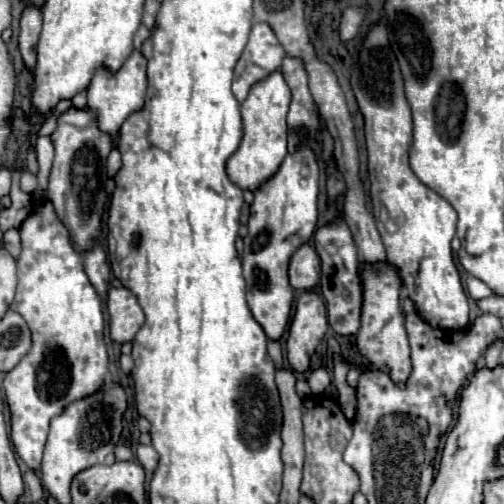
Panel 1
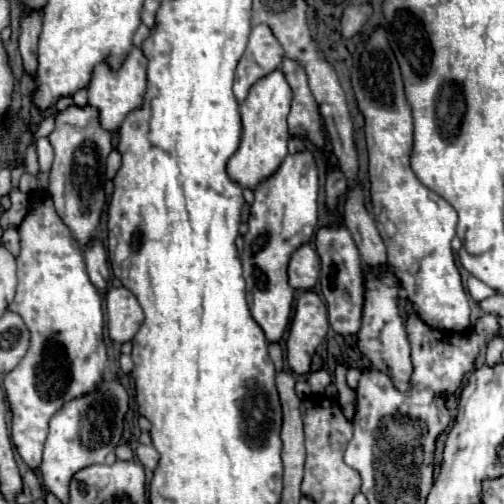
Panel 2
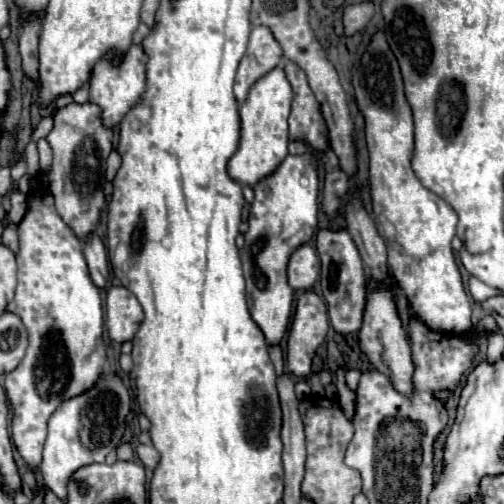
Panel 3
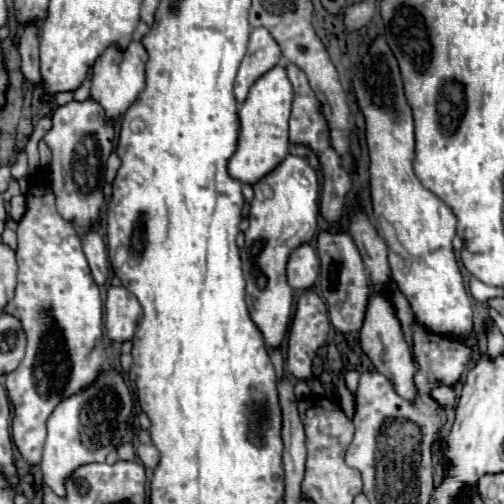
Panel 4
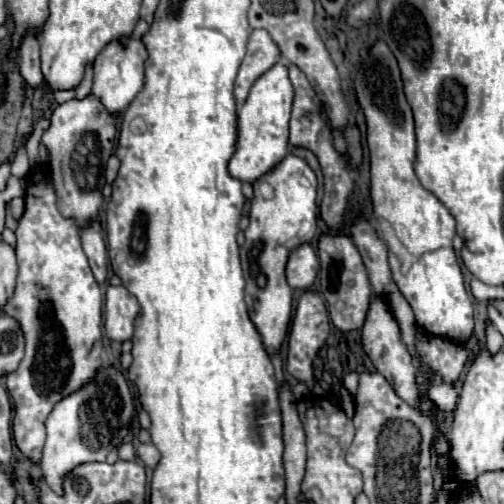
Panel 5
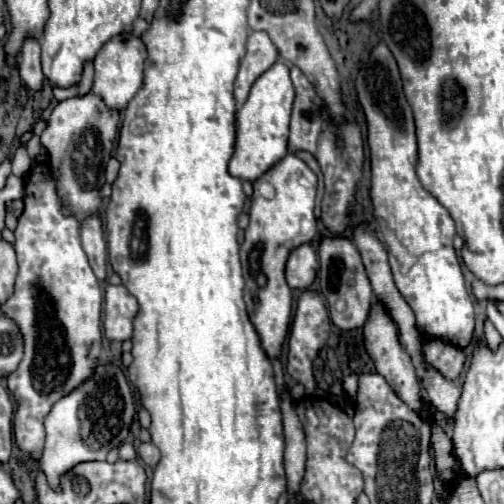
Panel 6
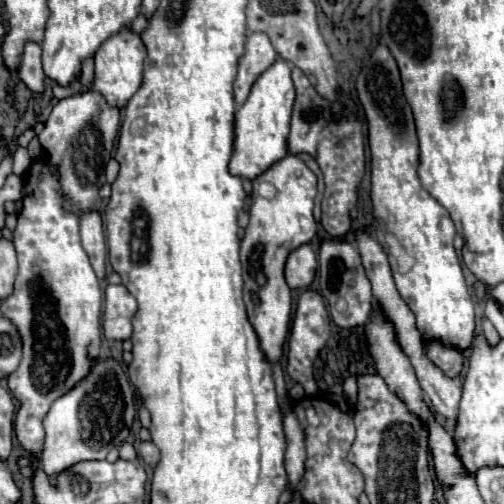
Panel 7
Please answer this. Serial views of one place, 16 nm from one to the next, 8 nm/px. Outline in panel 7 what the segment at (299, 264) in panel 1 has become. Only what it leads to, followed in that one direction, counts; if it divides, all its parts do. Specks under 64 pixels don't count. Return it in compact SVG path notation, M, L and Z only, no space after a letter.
M308 244L292 250L286 260L286 270L284 270L288 286L290 288L308 288L310 282L314 280L316 266L318 266L316 254L312 252Z

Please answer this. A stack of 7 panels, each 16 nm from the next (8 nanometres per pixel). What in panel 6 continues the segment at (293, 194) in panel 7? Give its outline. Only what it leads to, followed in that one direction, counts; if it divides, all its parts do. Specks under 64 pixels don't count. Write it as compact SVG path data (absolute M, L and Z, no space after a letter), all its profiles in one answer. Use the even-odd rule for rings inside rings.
M288 154L258 180L254 180L254 196L250 208L250 224L240 248L240 260L244 270L244 302L254 324L262 350L270 360L280 358L282 342L288 334L290 312L292 312L292 290L284 280L286 258L292 248L306 244L316 234L314 220L314 198L316 198L316 174L294 154ZM260 180L270 182L276 188L276 196L266 200L258 194Z

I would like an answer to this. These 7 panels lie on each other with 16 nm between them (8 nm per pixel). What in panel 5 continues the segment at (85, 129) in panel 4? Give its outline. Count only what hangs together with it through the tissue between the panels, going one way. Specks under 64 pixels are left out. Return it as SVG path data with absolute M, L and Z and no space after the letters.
M88 94L78 100L72 98L64 104L58 104L50 116L50 126L42 134L42 144L50 150L50 172L56 184L58 206L64 216L76 218L80 224L98 214L102 204L102 186L106 184L104 170L106 162L112 156L114 138L116 138L118 116L108 116L104 104L96 96Z

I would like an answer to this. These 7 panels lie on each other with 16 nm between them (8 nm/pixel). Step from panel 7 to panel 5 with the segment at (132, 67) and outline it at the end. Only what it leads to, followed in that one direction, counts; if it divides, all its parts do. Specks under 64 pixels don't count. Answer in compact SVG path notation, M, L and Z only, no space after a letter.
M112 40L104 46L104 50L94 60L94 84L92 94L102 100L102 104L108 108L108 112L120 114L128 108L128 104L134 100L134 96L144 86L144 60L148 58L146 48L140 40L120 42Z

